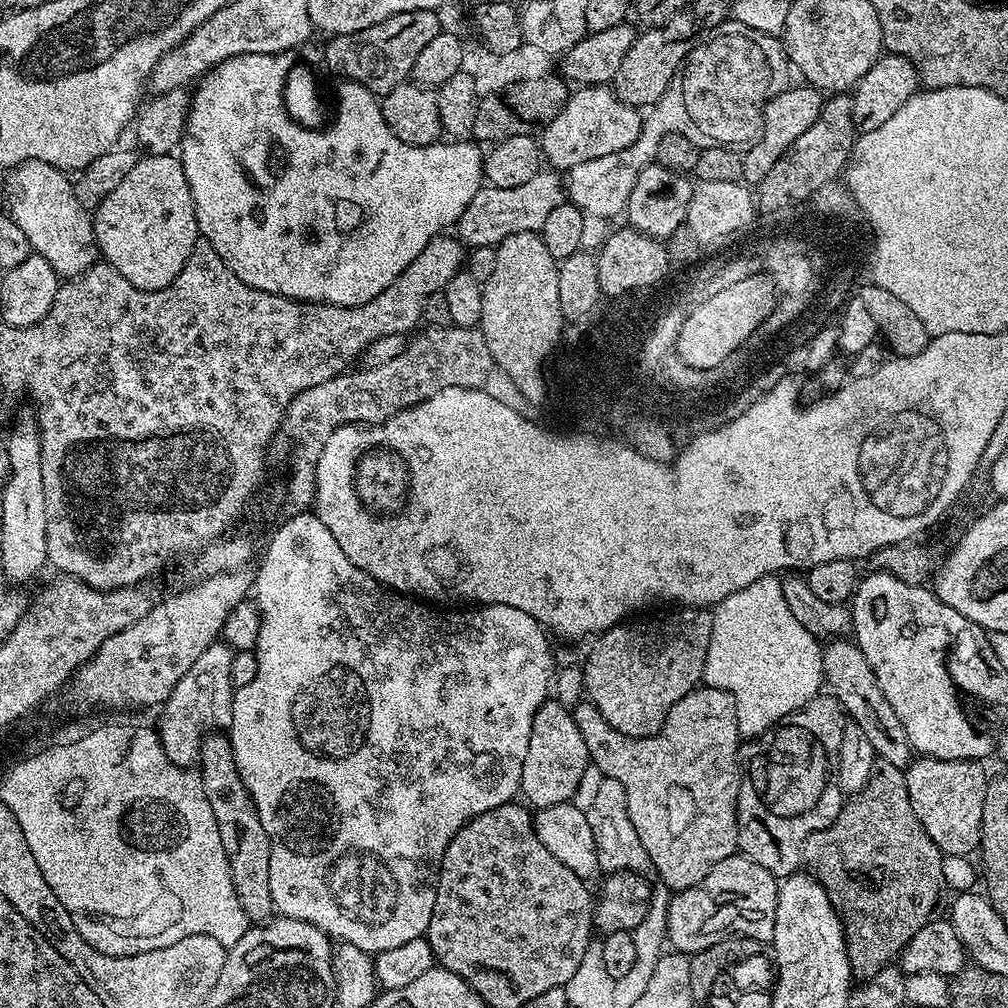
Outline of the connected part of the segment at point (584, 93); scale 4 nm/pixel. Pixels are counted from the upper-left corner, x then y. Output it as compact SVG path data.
M580 86L569 95L566 106L542 130L542 156L553 169L567 170L590 158L626 150L638 138L642 116L635 108L622 102L608 86Z

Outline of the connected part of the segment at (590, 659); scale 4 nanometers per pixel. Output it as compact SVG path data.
M681 607L673 616L660 620L657 624L644 622L639 625L644 636L628 636L633 625L628 622L615 624L607 628L591 641L592 649L582 661L582 667L591 685L590 692L596 697L590 700L592 707L618 730L627 736L655 736L666 722L666 714L686 694L697 687L704 679L706 650L710 650L710 630L712 629L712 612L706 608Z

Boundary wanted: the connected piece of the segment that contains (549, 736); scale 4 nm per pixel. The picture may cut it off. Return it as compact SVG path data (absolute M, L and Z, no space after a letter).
M555 700L545 701L543 706L536 711L534 726L531 727L530 745L522 768L521 795L525 795L529 800L527 800L527 803L529 805L534 804L533 807L537 809L567 803L575 797L573 794L577 790L586 768L589 768L589 766L590 761L585 739L582 738L581 731L578 730L571 713Z

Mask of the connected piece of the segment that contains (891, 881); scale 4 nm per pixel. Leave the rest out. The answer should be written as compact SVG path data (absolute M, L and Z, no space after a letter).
M877 763L866 786L845 803L831 826L810 834L804 843L803 863L812 867L809 868L811 875L826 890L840 916L852 975L860 982L889 967L910 938L933 919L935 912L932 911L940 900L940 888L945 887L942 878L945 855L934 846L930 834L926 834L926 826L918 822L918 814L914 814L914 806L910 806L910 790L906 790L904 774L905 769L898 766Z

